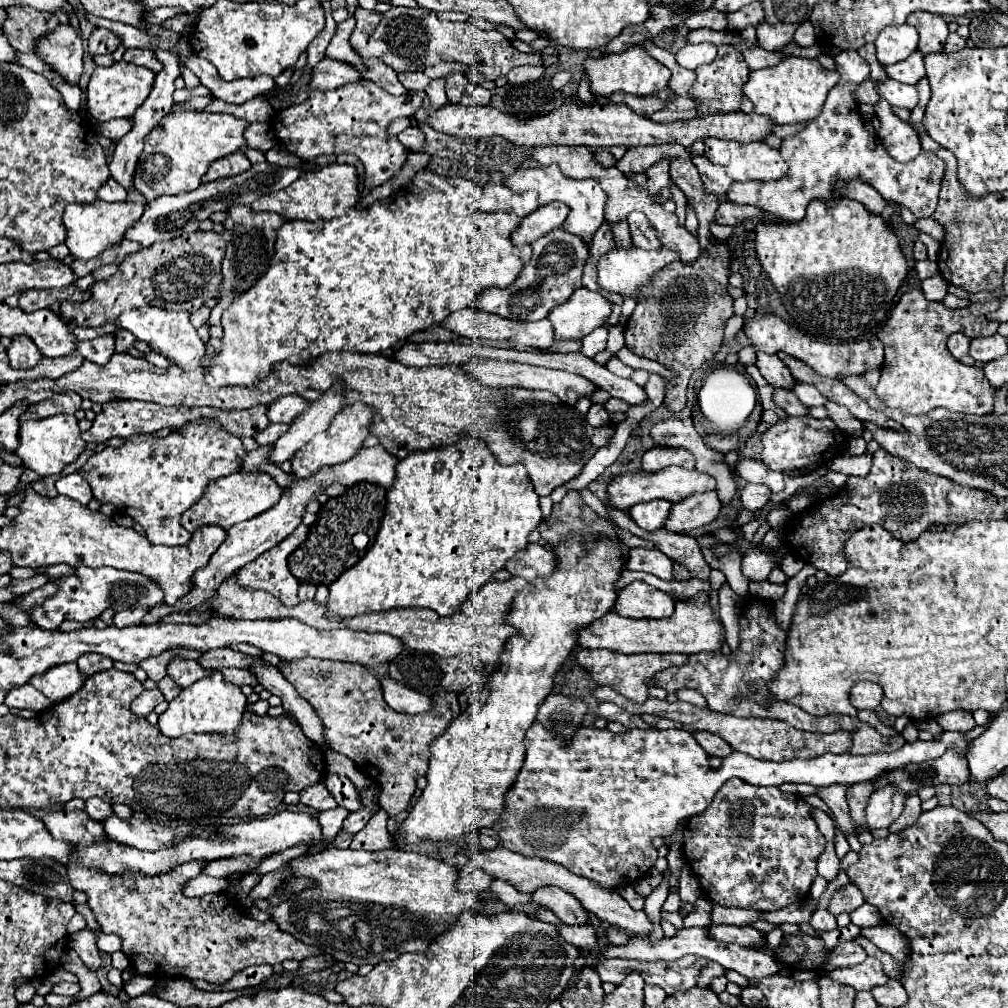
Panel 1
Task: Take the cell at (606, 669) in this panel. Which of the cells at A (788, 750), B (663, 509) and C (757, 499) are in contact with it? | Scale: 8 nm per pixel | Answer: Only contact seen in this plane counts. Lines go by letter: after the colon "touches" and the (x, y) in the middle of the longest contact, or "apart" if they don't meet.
A: touches (622, 694)
B: apart
C: apart

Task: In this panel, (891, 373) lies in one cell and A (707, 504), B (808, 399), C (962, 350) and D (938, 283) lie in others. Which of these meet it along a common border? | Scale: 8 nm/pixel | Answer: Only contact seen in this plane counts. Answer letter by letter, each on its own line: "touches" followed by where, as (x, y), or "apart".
A: apart
B: apart
C: touches (948, 348)
D: touches (927, 297)

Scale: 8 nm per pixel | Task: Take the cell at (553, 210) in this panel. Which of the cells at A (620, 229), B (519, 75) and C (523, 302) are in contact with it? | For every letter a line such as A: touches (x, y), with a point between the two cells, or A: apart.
A: apart
B: apart
C: touches (546, 234)

